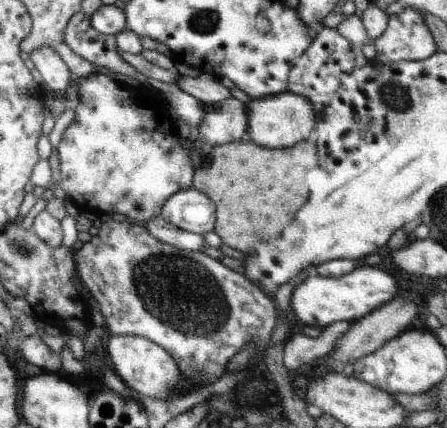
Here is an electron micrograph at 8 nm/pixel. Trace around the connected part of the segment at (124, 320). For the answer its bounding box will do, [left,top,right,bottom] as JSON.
[74,220,277,387]

